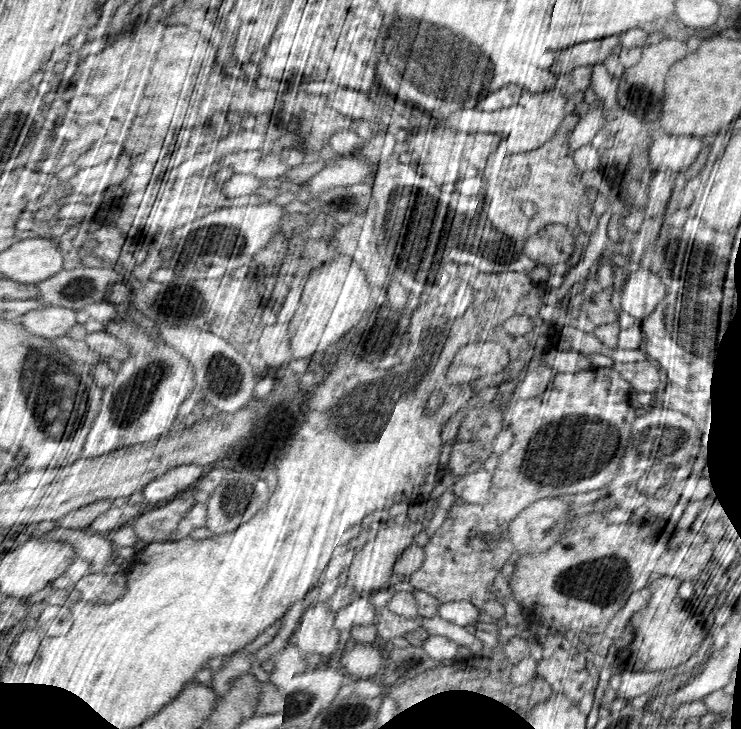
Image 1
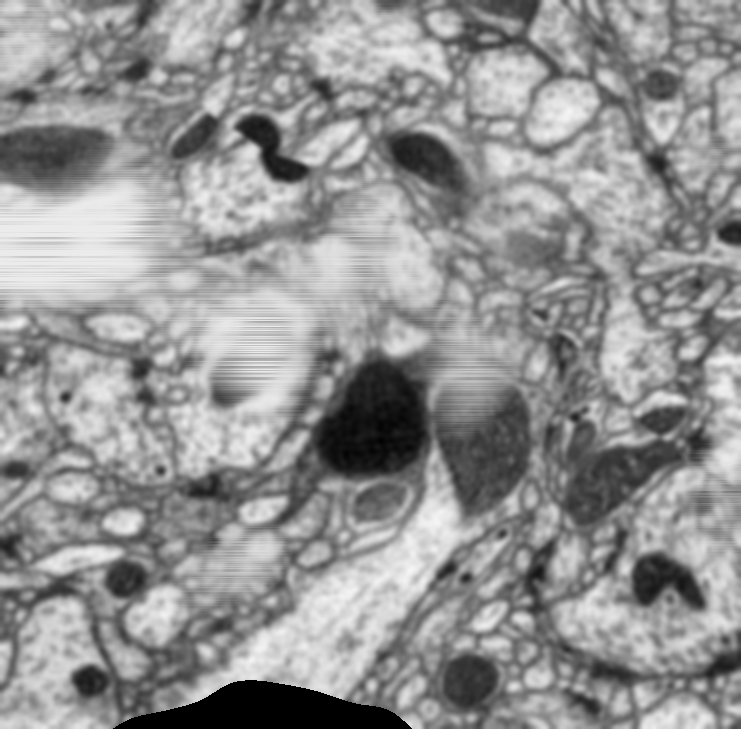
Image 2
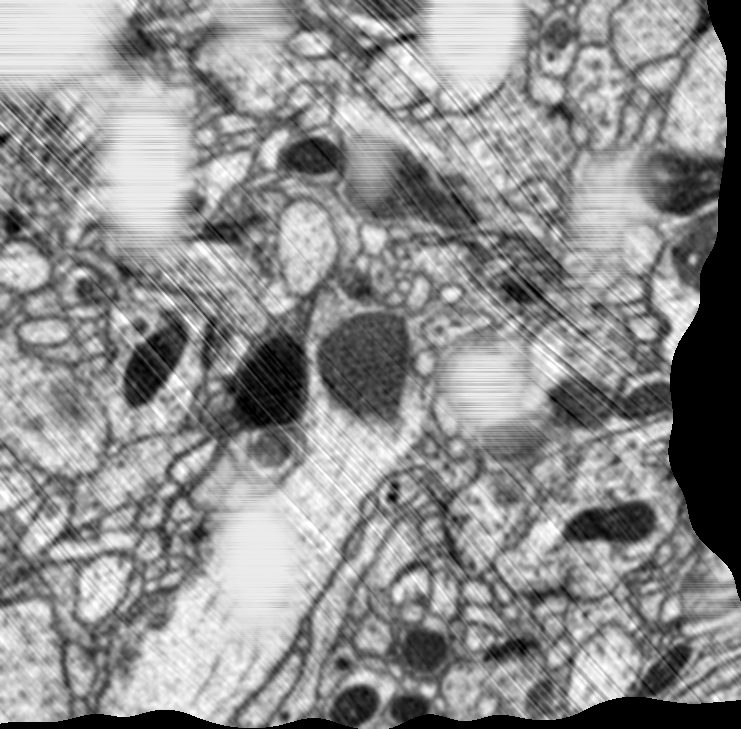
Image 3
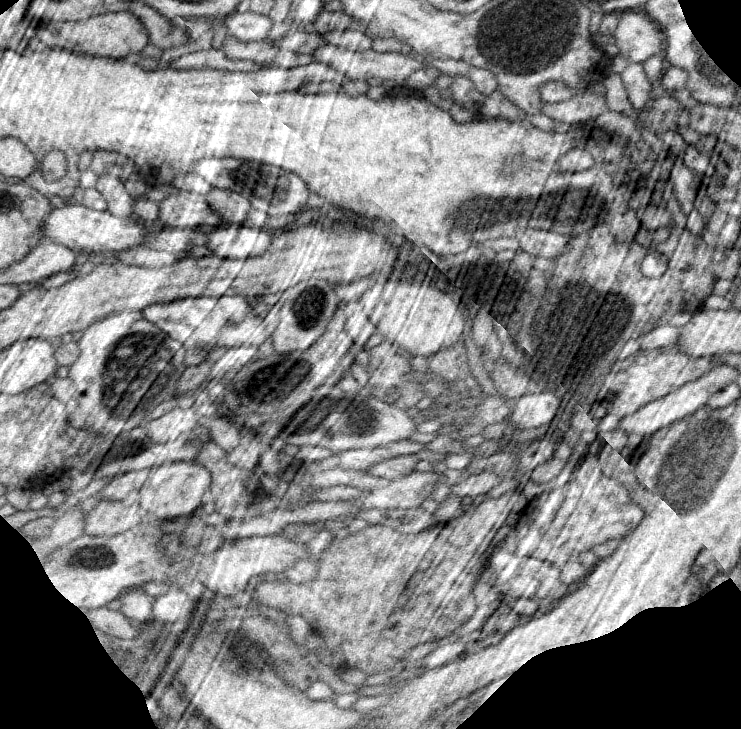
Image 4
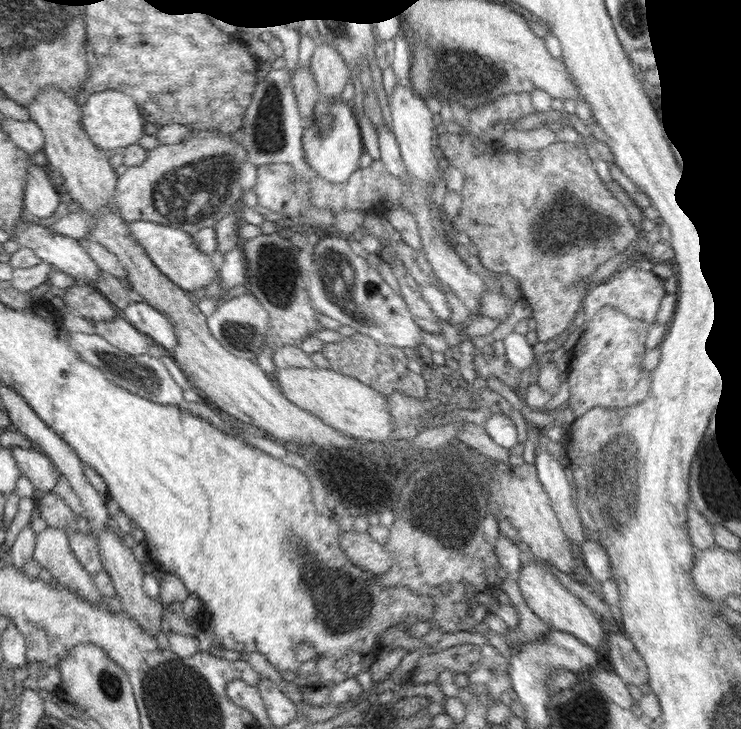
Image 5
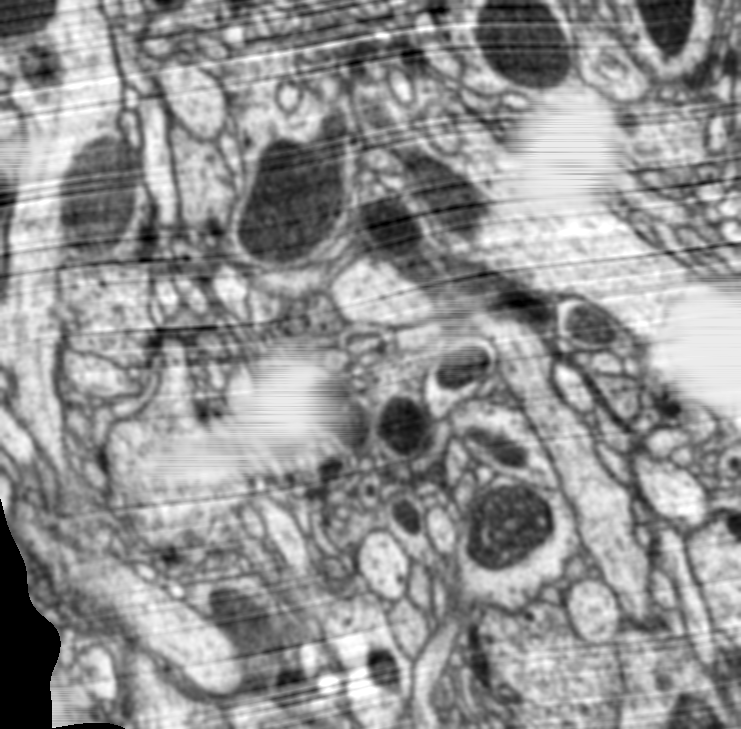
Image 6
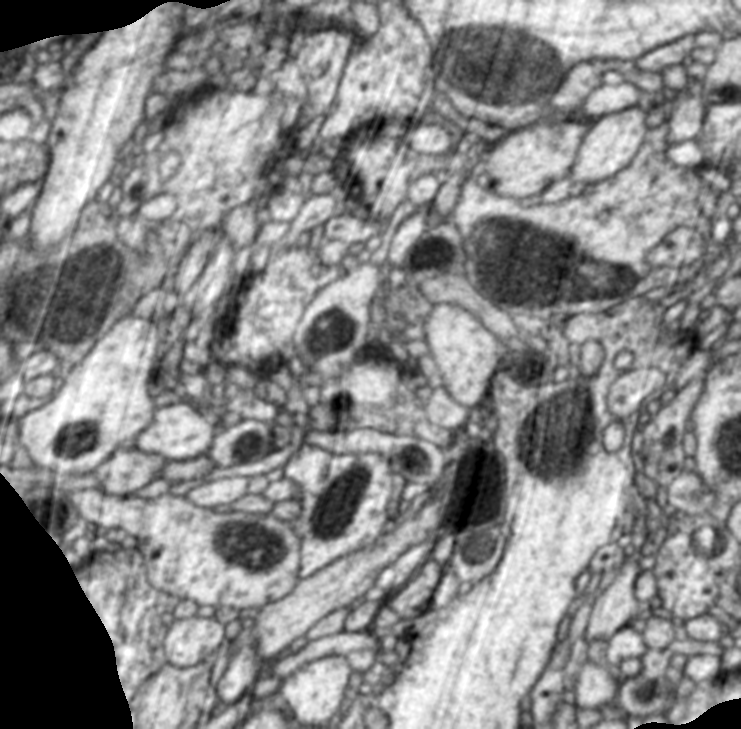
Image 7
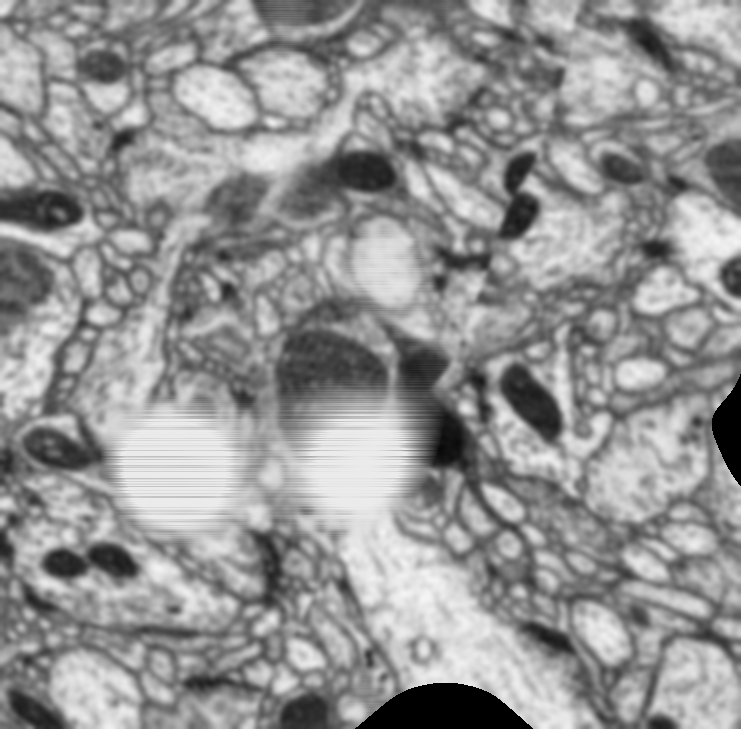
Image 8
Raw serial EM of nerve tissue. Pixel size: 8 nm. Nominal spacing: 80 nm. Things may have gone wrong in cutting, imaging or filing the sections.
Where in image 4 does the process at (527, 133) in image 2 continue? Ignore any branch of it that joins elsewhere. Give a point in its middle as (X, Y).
(710, 333)

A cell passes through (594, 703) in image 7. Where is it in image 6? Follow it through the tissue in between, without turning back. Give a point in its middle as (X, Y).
(740, 259)

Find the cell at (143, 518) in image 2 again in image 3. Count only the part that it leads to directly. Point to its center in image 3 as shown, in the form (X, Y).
(50, 522)

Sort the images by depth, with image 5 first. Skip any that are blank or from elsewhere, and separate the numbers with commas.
5, 4, 6, 1, 7, 3, 8, 2

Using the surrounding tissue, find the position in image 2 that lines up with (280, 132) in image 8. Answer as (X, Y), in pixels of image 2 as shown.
(505, 135)

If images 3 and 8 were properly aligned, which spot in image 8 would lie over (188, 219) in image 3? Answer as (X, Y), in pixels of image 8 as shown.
(495, 286)

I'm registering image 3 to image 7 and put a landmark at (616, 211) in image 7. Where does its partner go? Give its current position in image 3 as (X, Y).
(477, 140)

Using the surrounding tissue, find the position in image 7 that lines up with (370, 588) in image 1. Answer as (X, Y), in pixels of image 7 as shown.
(623, 623)

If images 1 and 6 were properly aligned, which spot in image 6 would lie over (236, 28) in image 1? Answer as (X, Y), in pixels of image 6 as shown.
(106, 395)

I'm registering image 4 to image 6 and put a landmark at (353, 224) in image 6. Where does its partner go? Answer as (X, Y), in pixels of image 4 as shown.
(513, 304)

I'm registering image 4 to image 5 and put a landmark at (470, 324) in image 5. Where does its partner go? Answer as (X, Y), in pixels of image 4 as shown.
(421, 473)

